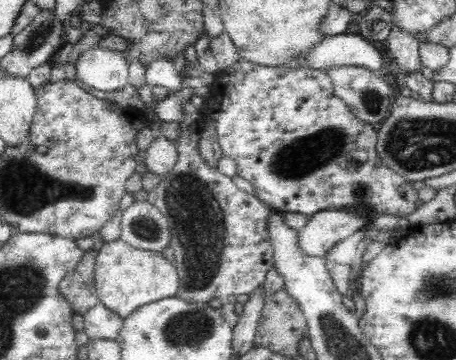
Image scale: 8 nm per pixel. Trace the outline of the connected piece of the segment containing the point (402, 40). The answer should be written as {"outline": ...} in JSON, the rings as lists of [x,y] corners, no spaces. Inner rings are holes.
{"outline":[[[392,31],[388,37],[388,47],[392,57],[396,59],[400,73],[412,73],[422,69],[422,61],[420,61],[420,43],[418,39],[414,39],[412,35],[402,35],[400,31]]]}

